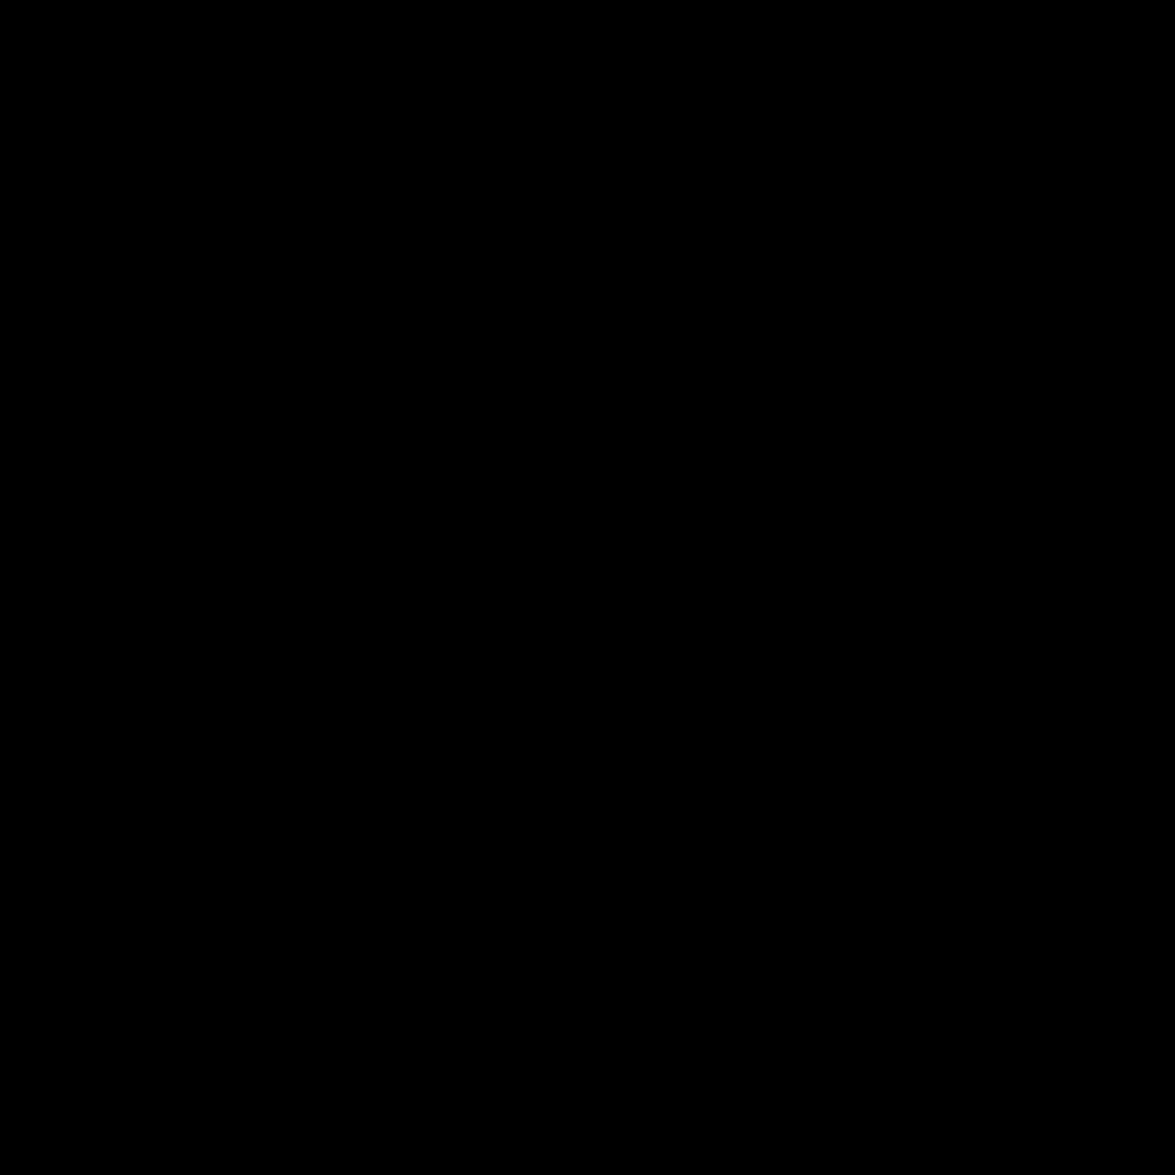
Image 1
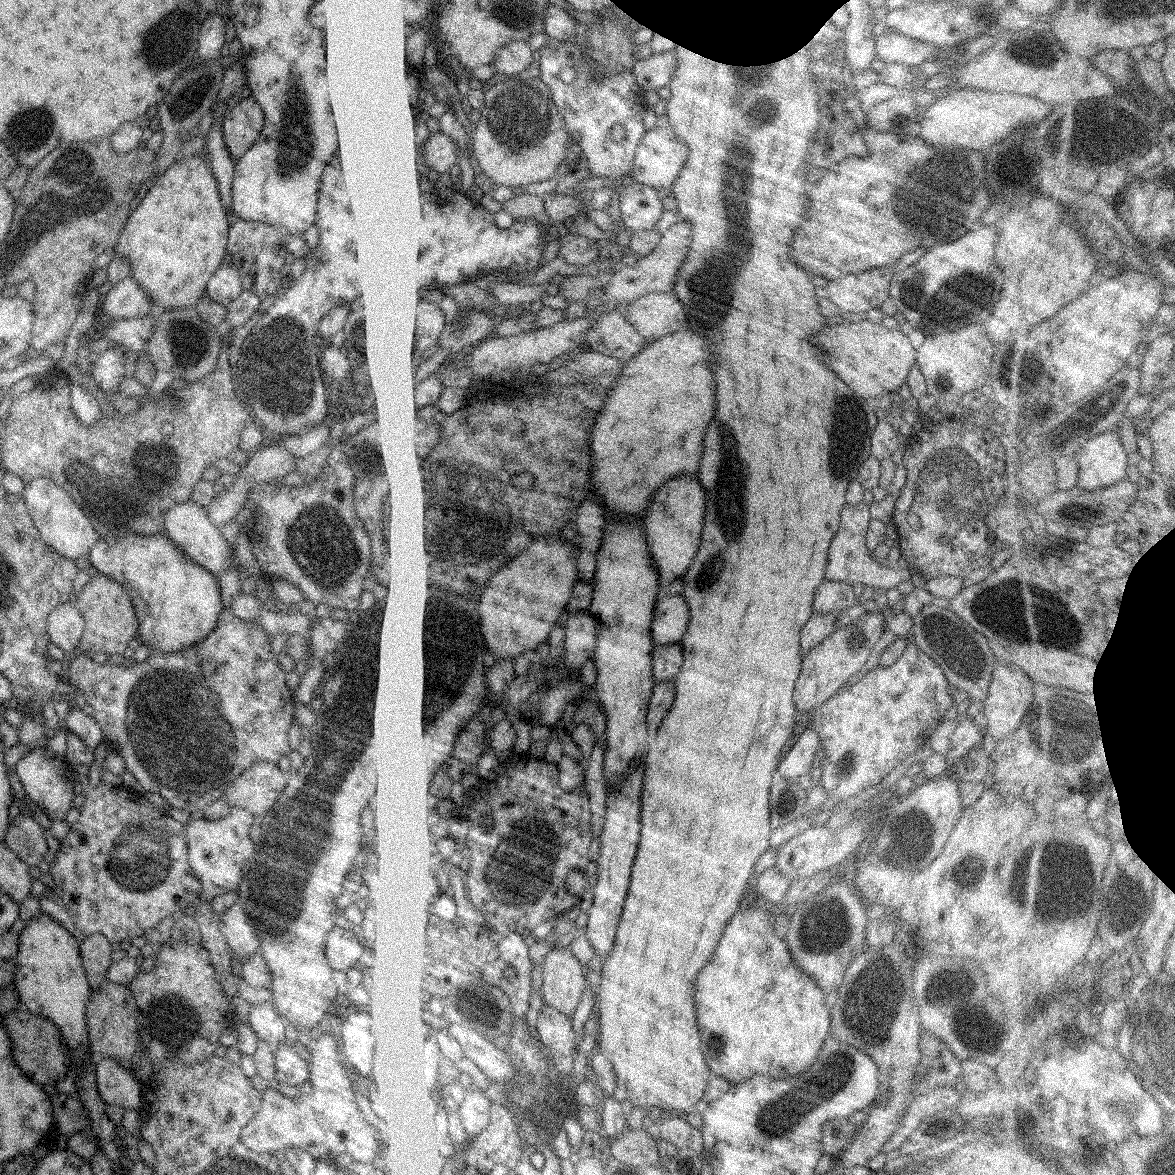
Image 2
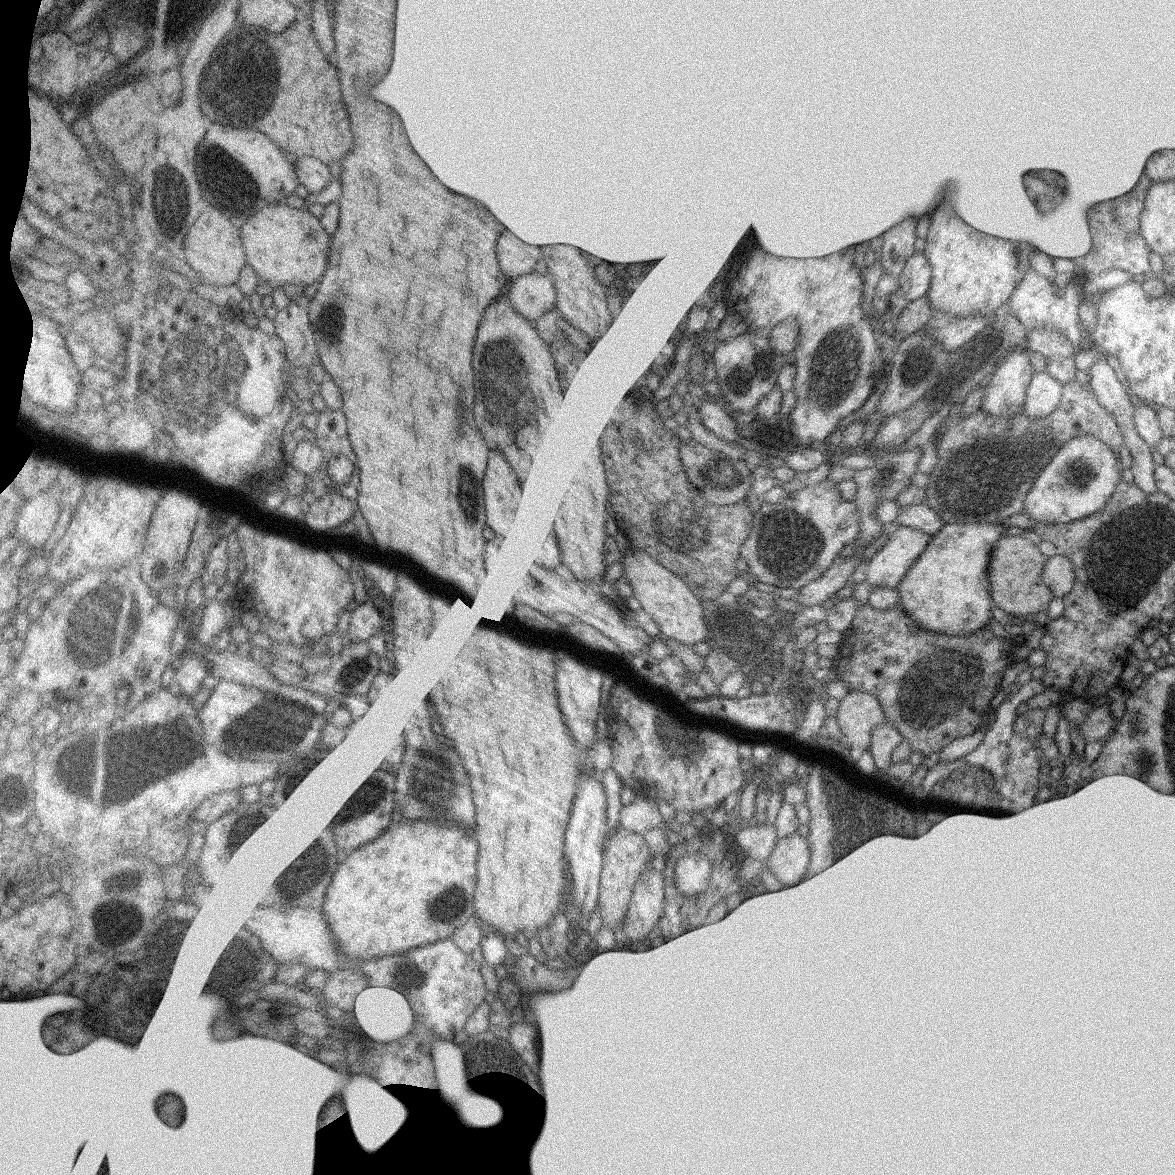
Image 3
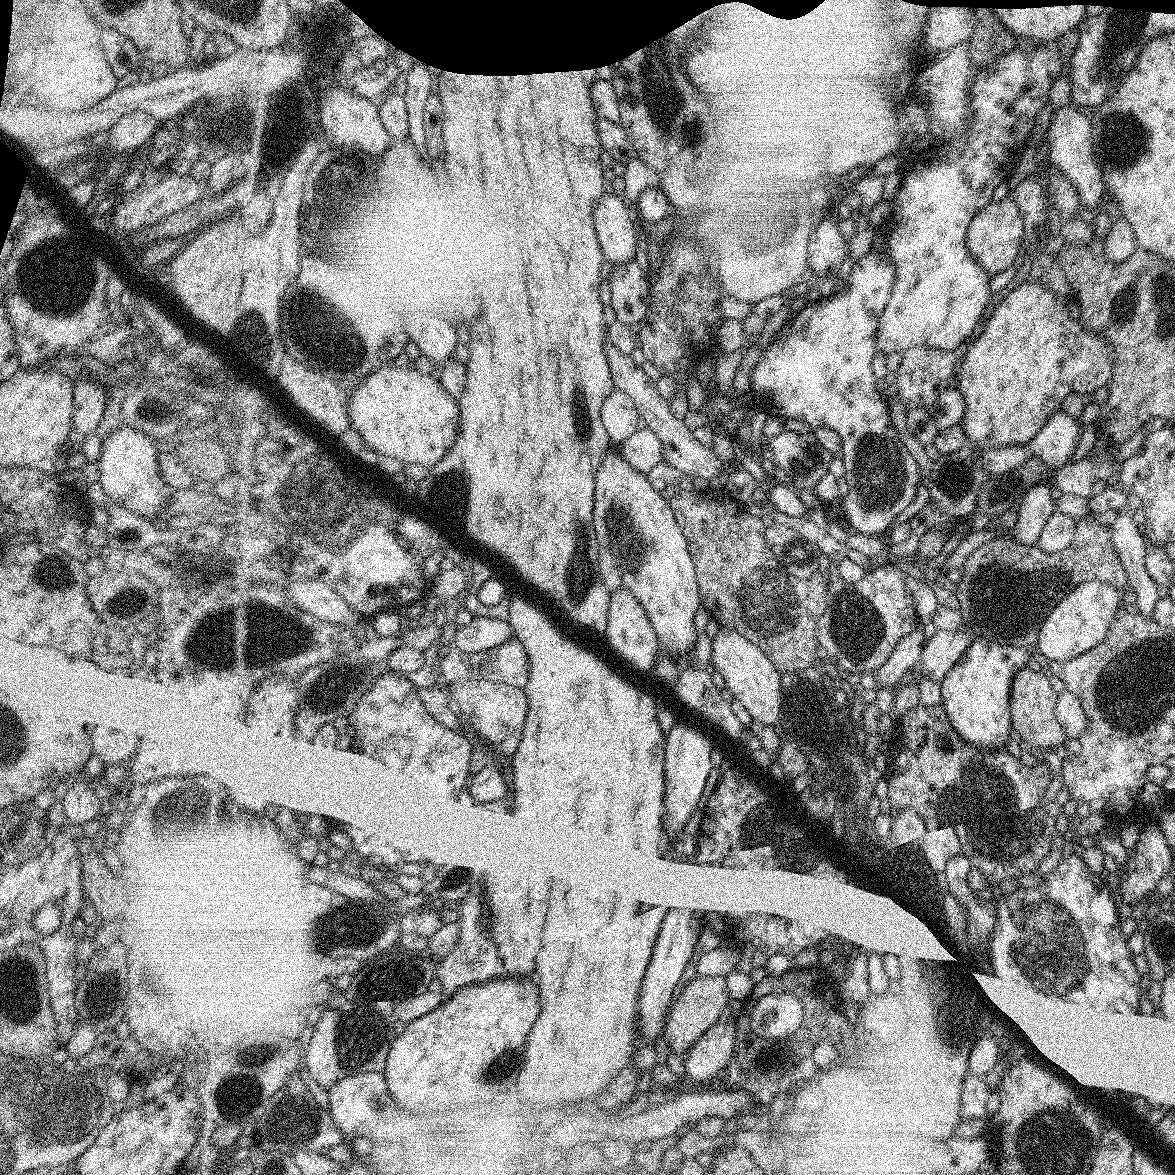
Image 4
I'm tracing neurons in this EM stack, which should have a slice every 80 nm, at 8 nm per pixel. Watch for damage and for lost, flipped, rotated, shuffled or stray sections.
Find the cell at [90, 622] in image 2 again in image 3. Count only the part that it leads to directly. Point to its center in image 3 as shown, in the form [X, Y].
[1017, 571]

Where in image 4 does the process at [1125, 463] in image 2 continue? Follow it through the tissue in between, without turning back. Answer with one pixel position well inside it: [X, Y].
[129, 476]

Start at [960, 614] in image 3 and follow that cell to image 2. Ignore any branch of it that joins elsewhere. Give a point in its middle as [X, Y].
[175, 600]

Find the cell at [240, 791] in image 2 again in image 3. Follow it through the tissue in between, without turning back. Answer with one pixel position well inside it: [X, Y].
[860, 715]

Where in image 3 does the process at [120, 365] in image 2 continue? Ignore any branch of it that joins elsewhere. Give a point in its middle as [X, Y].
[1005, 388]

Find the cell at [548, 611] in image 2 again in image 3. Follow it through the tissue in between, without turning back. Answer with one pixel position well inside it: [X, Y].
[667, 599]

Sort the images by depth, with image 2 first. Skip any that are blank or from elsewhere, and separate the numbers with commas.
2, 4, 3

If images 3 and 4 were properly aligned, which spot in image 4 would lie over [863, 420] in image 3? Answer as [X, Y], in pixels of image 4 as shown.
[909, 519]

